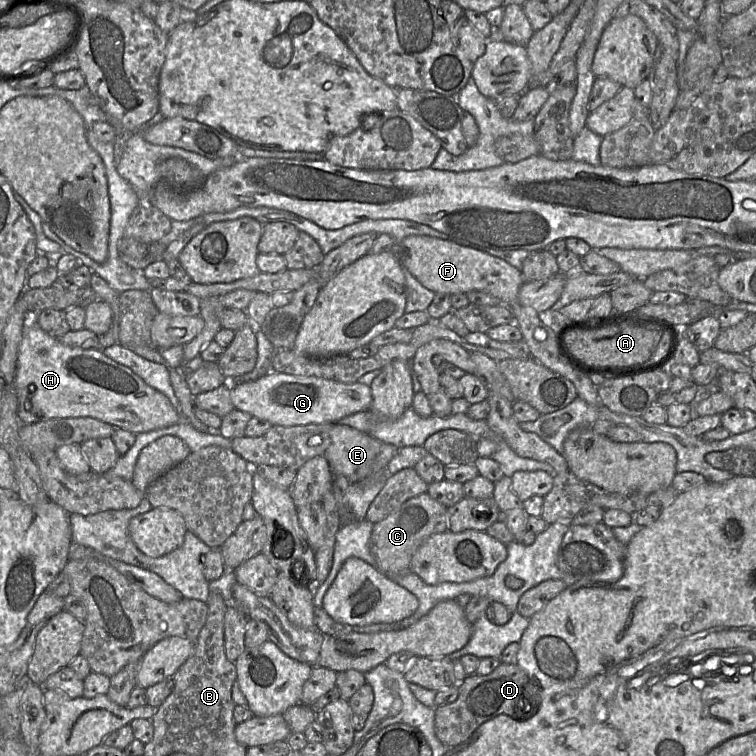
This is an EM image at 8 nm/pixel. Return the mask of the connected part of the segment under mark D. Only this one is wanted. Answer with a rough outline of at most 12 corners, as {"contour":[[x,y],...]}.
{"contour":[[514,663],[467,675],[454,702],[435,707],[448,748],[506,714],[528,720],[539,687]]}

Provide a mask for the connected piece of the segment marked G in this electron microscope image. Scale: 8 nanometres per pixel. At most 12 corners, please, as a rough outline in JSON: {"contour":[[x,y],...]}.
{"contour":[[269,372],[235,384],[237,410],[281,426],[369,410],[370,386]]}

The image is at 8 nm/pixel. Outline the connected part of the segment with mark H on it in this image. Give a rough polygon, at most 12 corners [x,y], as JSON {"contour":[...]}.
{"contour":[[30,313],[14,388],[21,424],[91,417],[139,434],[182,420],[103,349]]}

